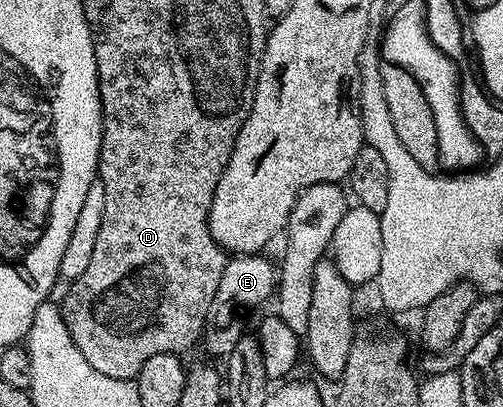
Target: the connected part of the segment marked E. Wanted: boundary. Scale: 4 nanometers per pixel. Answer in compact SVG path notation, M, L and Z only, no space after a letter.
M264 254L235 255L226 262L223 269L223 277L219 280L219 289L215 289L215 301L211 301L208 326L213 326L213 336L209 339L209 347L213 351L228 352L241 340L243 328L241 328L241 314L252 307L261 307L265 302L274 298L279 271L269 259L264 259Z

